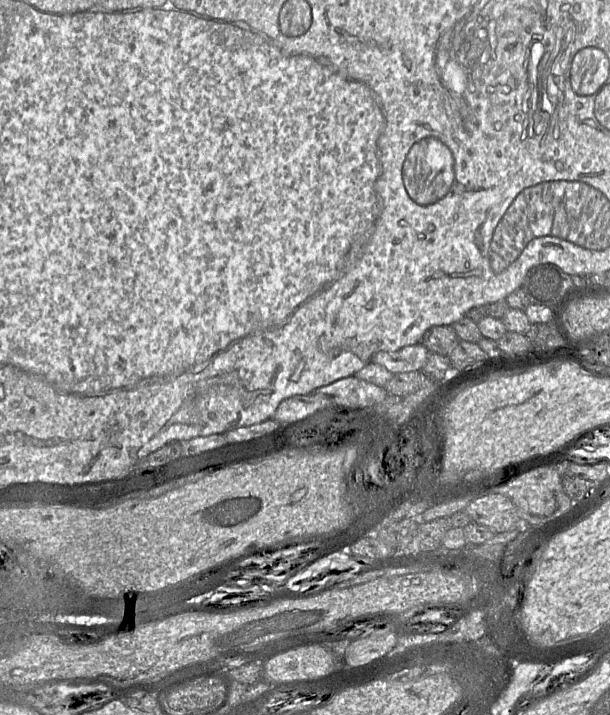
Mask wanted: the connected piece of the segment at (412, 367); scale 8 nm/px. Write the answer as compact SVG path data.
M418 343L403 347L397 351L380 351L373 355L371 362L385 367L392 374L420 371L430 351Z

